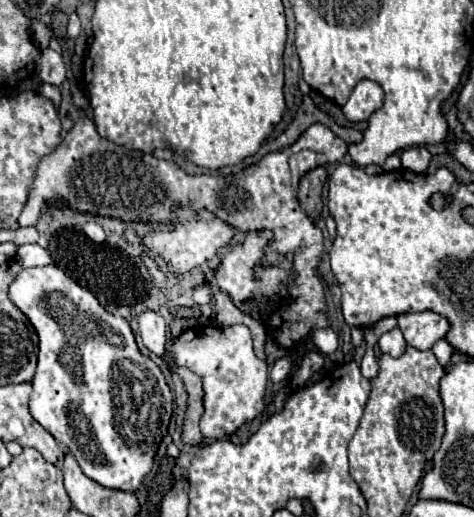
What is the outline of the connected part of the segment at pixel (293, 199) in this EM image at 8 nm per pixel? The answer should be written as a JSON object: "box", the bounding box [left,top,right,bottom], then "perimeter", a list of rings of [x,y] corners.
{"box":[18,117,348,349],"perimeter":[[[82,117],[78,123],[74,123],[72,131],[66,135],[66,139],[58,145],[58,149],[44,157],[38,167],[36,183],[32,189],[32,195],[24,207],[24,211],[18,217],[20,227],[30,227],[36,225],[40,217],[40,209],[44,203],[48,205],[68,205],[78,211],[86,213],[98,213],[98,215],[108,215],[108,217],[118,217],[124,221],[158,221],[158,223],[168,223],[170,207],[176,203],[192,203],[196,211],[210,209],[220,215],[226,223],[232,223],[238,231],[256,231],[256,229],[270,229],[274,237],[270,245],[276,253],[292,253],[294,255],[294,271],[292,271],[292,283],[288,287],[290,303],[286,307],[276,309],[266,325],[274,323],[276,319],[282,319],[288,323],[288,339],[274,339],[274,343],[282,349],[294,349],[300,343],[306,341],[306,337],[316,331],[316,329],[326,329],[330,327],[330,317],[328,317],[328,307],[326,307],[326,297],[324,297],[324,285],[320,279],[320,261],[322,261],[322,231],[312,219],[300,209],[298,205],[298,181],[304,173],[314,169],[316,165],[328,165],[328,163],[340,163],[342,157],[346,155],[348,145],[334,135],[326,125],[320,123],[310,126],[290,147],[273,153],[268,153],[262,157],[256,165],[250,165],[248,169],[228,175],[228,177],[212,177],[212,175],[188,175],[184,173],[176,163],[156,159],[148,153],[142,151],[130,151],[124,149],[116,143],[106,141],[104,137],[98,135],[94,123],[88,117]]]}

